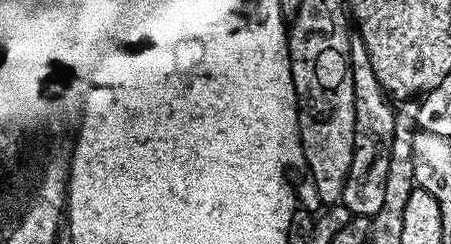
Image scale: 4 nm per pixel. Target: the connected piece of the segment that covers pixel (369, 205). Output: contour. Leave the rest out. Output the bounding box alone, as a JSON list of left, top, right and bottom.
[340,36,395,219]

